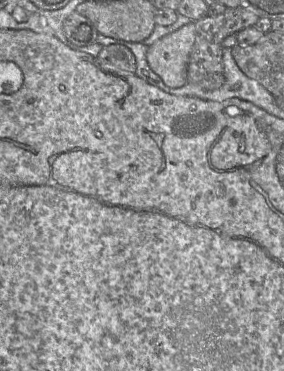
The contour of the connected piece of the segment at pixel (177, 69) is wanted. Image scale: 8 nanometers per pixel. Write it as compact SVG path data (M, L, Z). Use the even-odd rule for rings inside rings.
M191 22L148 48L149 67L167 86L179 88L188 83L188 62L195 38L195 22Z

